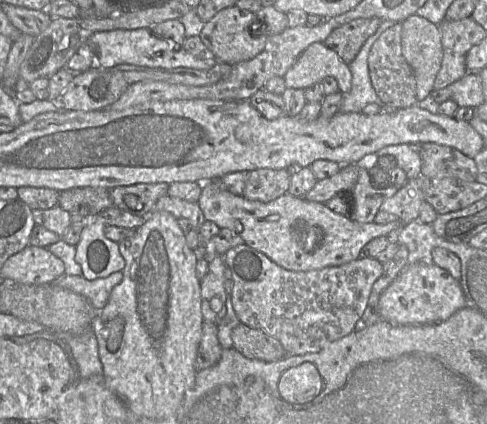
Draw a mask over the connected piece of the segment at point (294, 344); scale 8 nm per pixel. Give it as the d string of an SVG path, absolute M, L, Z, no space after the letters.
M247 244L231 248L224 263L233 278L231 299L241 323L275 337L287 356L316 353L356 328L375 281L383 272L376 258L359 257L340 266L291 271Z

